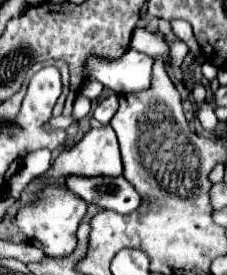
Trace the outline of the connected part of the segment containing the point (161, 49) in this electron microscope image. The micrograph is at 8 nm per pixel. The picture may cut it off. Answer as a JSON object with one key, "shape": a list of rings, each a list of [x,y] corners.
{"shape":[[[136,28],[134,34],[132,34],[130,48],[138,50],[138,52],[144,52],[144,54],[150,54],[150,56],[160,56],[164,60],[164,66],[168,70],[172,70],[170,50],[168,50],[168,44],[166,44],[162,34],[158,34],[158,32],[152,34],[146,28]]]}

